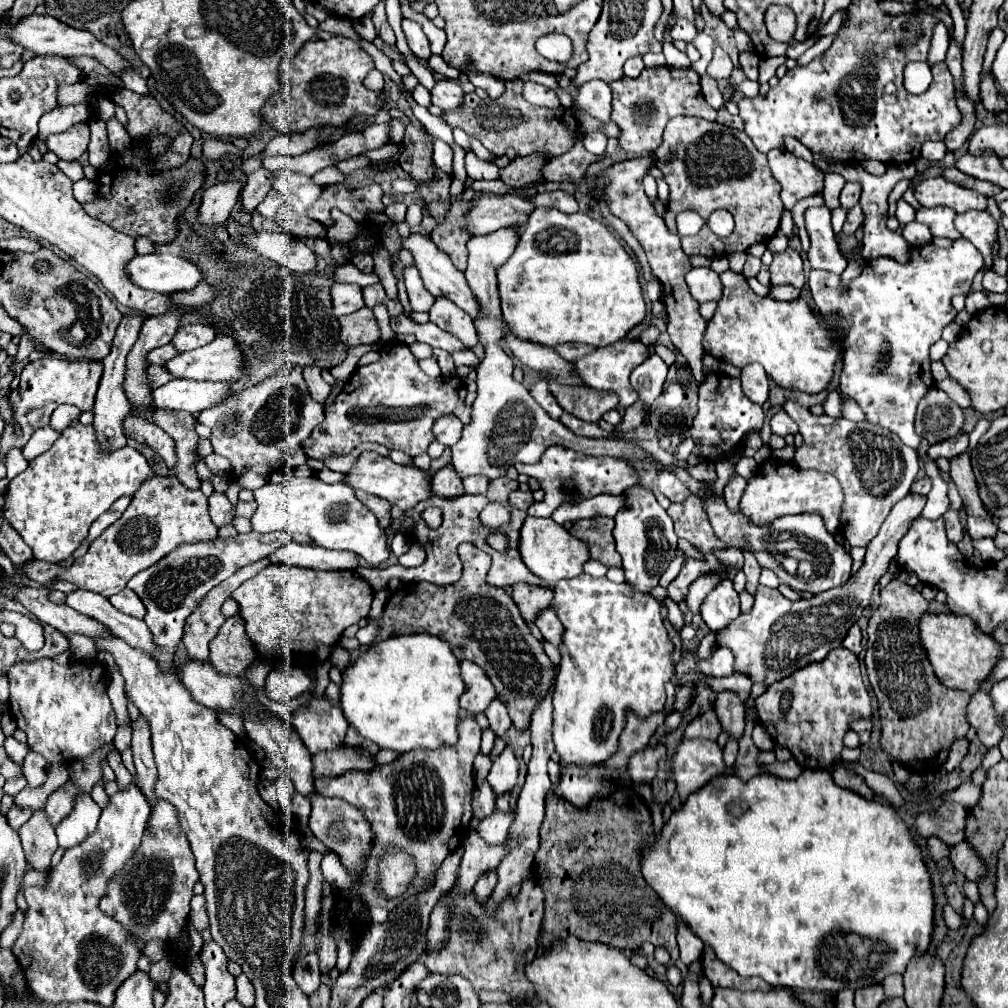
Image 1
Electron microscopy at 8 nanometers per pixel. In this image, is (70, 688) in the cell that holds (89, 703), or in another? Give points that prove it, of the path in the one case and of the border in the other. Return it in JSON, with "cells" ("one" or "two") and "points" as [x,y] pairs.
{"cells":"one","points":[[85,698]]}

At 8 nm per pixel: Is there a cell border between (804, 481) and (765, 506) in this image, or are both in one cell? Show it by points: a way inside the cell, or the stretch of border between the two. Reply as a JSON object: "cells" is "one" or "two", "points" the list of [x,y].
{"cells":"one","points":[[781,492]]}

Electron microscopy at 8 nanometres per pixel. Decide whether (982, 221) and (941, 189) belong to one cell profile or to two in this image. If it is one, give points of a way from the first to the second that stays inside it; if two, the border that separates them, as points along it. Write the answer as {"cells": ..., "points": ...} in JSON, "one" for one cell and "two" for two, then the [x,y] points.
{"cells":"two","points":[[957,213],[967,212],[968,210],[973,209],[986,209]]}

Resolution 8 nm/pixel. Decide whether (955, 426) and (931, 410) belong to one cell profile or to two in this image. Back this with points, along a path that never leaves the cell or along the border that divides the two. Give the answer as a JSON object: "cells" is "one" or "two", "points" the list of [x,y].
{"cells":"one","points":[[940,431]]}

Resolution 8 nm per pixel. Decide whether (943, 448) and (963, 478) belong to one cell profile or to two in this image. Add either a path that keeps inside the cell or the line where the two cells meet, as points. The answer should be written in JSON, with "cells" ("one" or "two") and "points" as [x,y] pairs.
{"cells":"two","points":[[949,459],[952,459],[954,456],[959,456],[962,452],[965,452],[968,449]]}

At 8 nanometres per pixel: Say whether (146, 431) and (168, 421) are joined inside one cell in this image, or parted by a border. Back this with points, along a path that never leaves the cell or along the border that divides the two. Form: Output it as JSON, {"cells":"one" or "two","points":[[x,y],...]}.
{"cells":"two","points":[[153,422],[154,424],[156,424],[157,427],[160,427],[175,442],[177,464],[175,470],[172,473]]}

